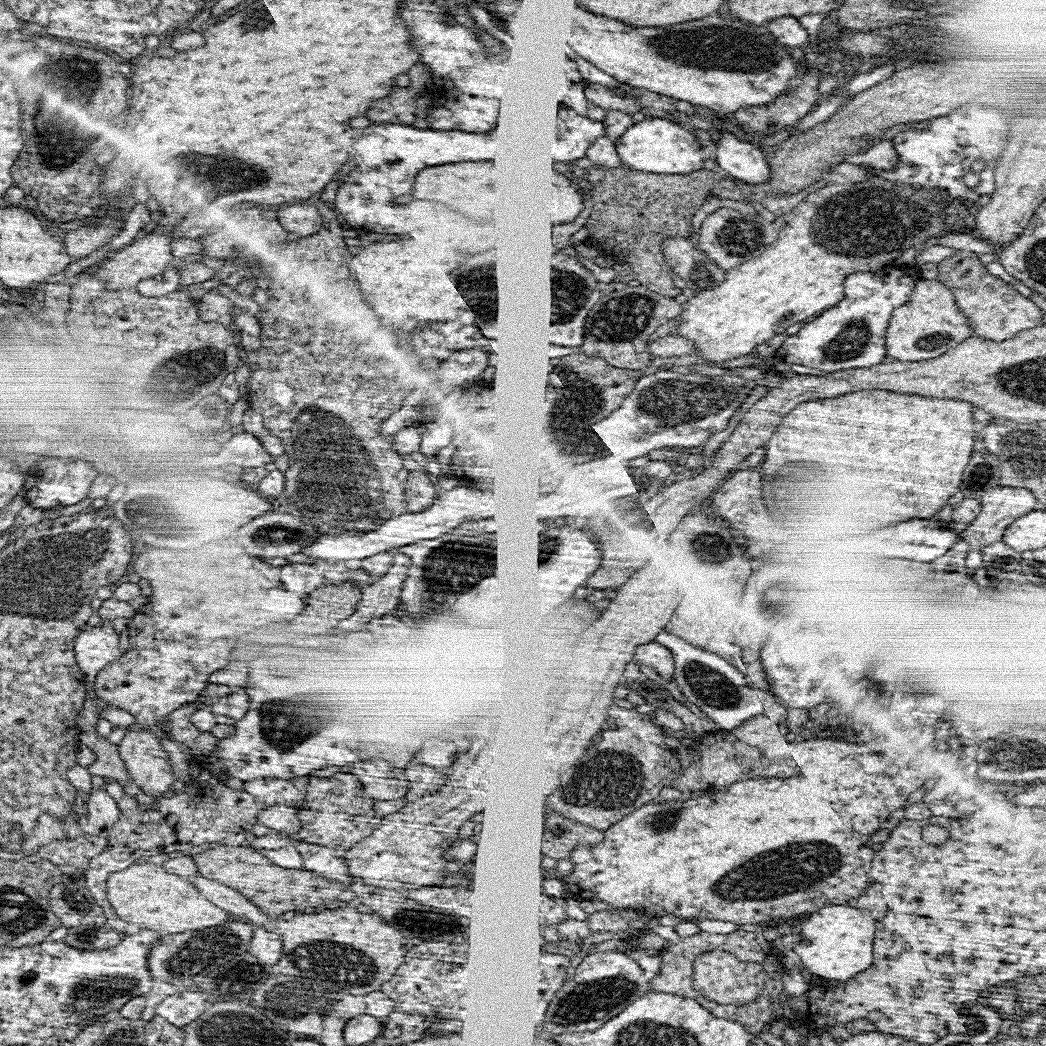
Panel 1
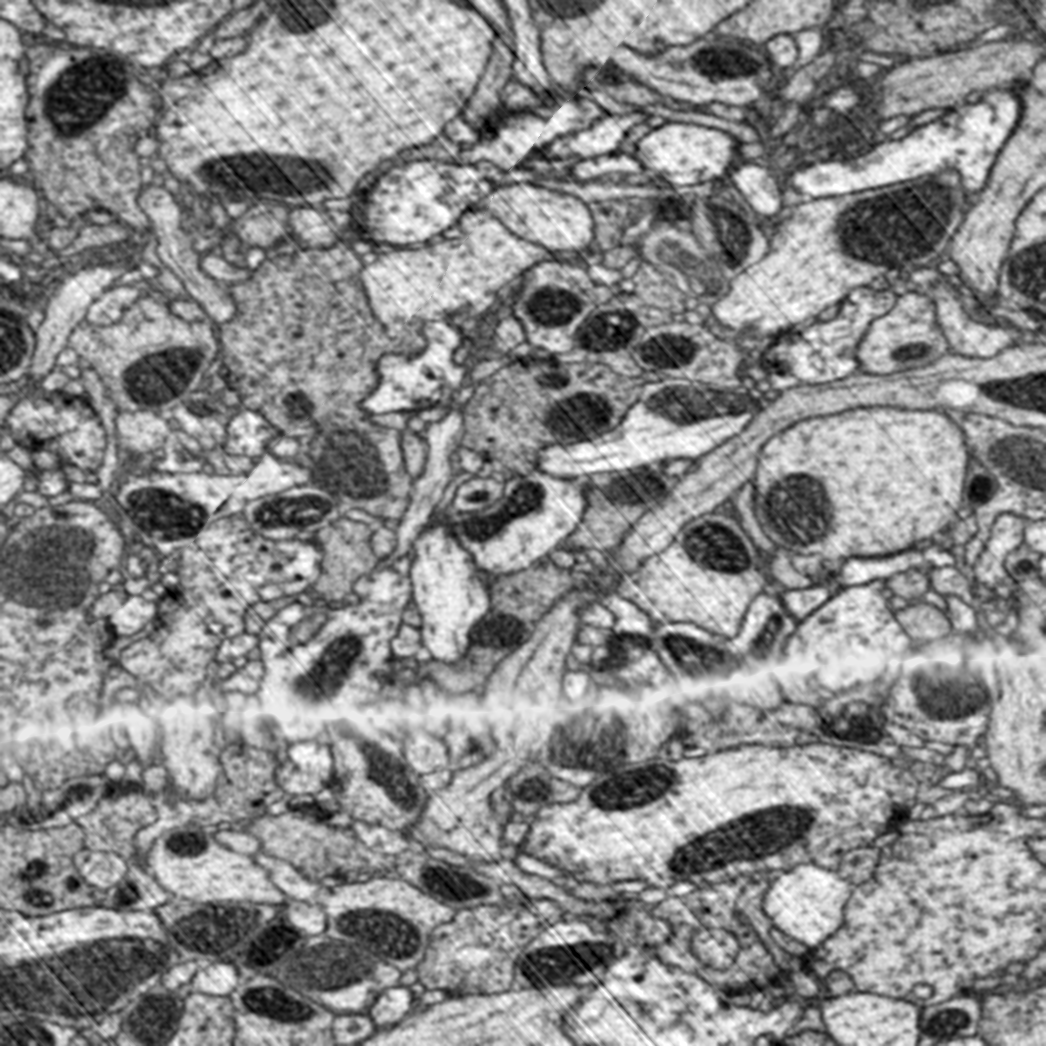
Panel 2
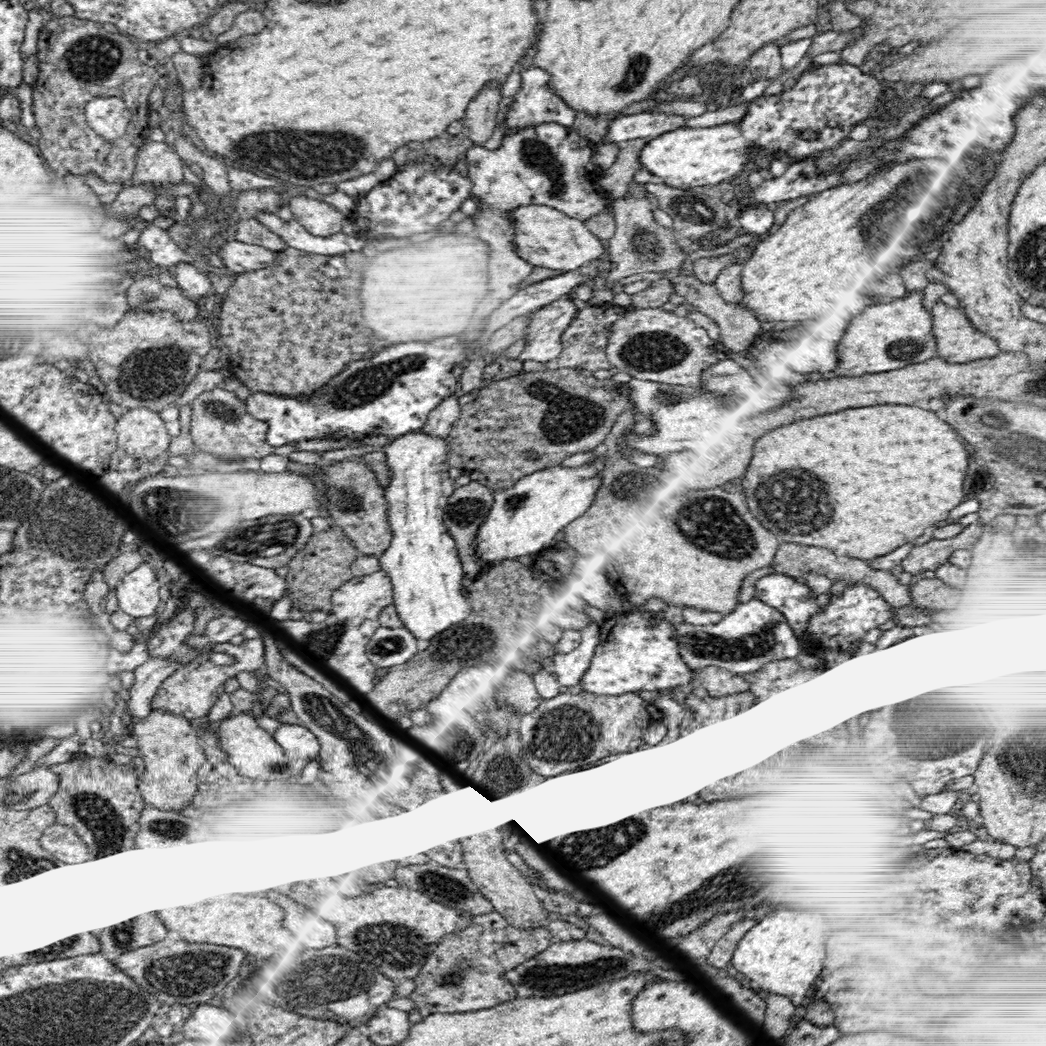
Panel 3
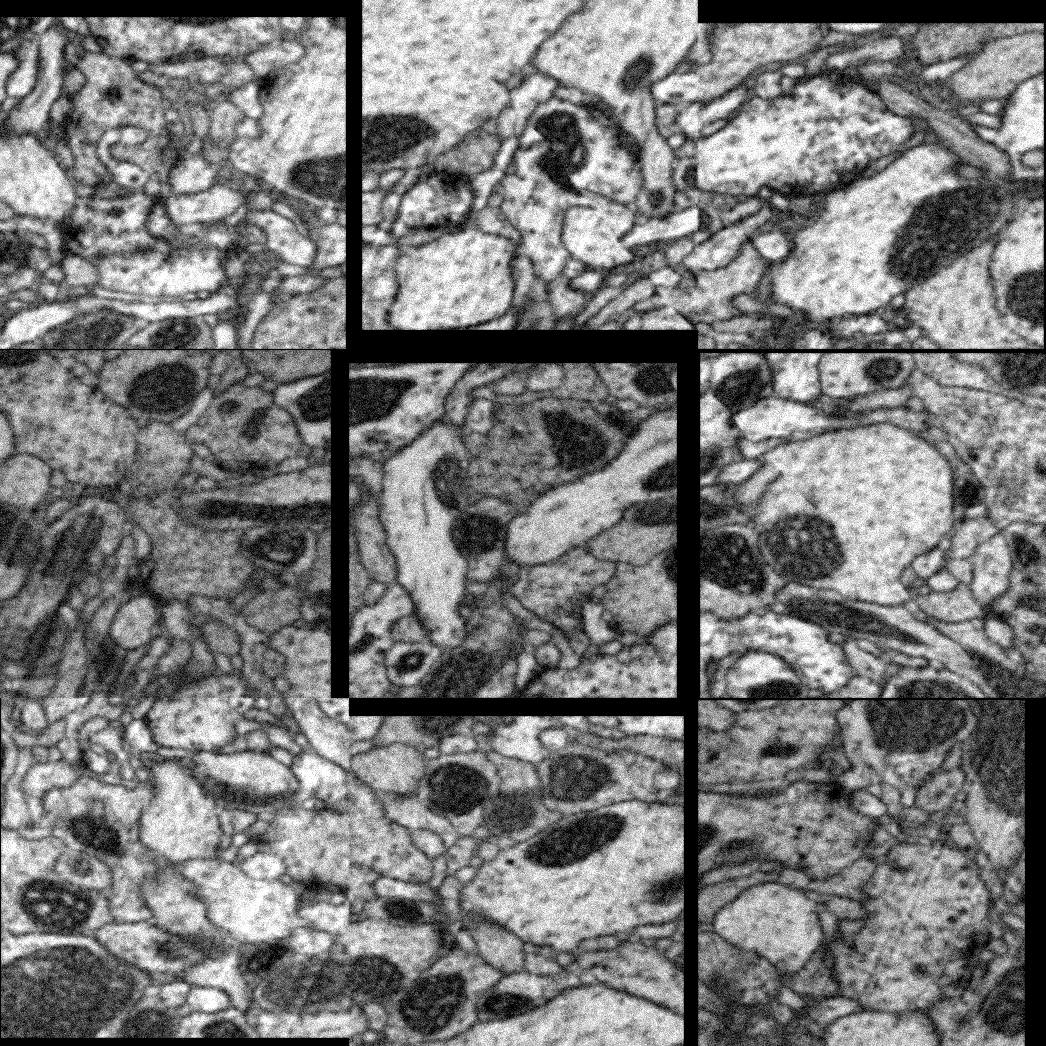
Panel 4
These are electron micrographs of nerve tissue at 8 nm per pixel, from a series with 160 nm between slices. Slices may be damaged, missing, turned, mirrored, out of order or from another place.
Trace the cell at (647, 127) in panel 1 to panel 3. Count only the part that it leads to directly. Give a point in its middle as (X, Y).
(834, 98)

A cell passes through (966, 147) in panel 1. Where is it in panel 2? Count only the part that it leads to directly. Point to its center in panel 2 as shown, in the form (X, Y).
(967, 138)

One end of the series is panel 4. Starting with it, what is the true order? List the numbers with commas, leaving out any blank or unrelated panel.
4, 3, 2, 1

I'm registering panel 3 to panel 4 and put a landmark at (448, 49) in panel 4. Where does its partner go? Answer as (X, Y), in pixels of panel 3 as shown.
(410, 56)

